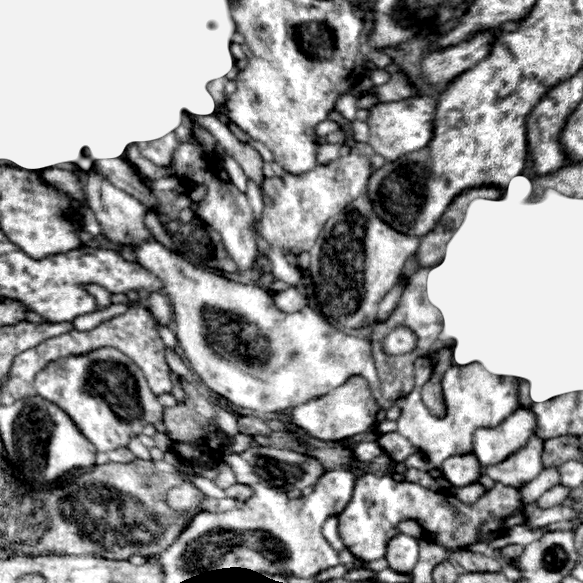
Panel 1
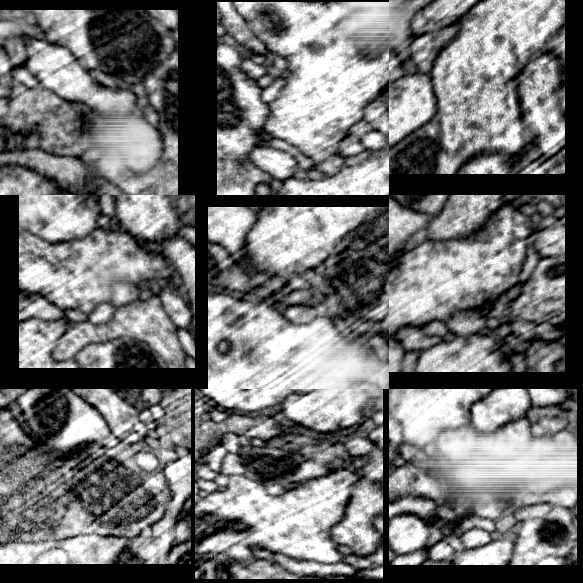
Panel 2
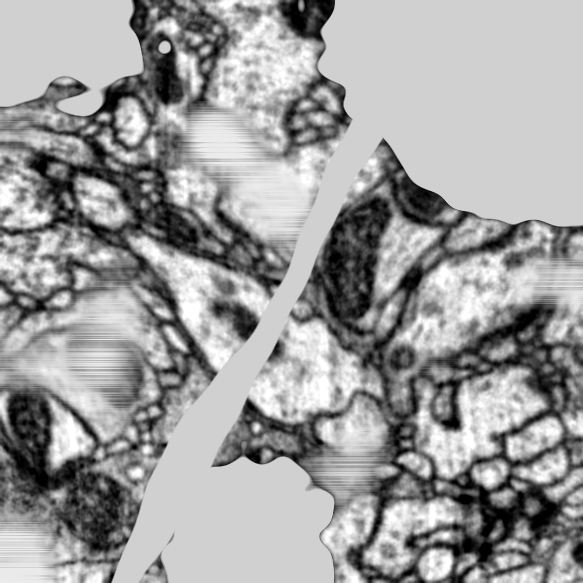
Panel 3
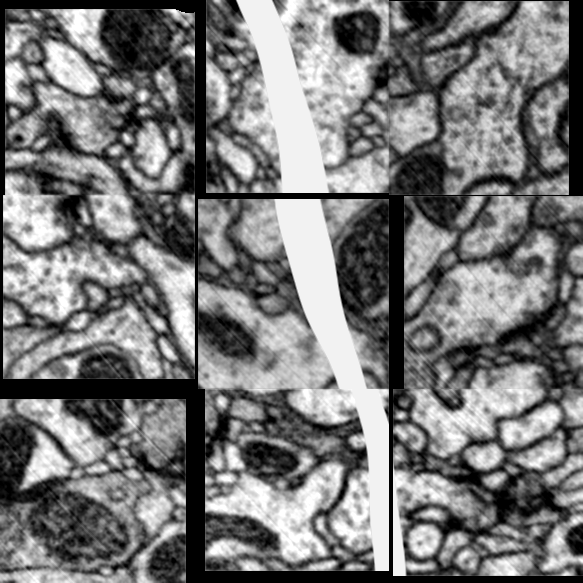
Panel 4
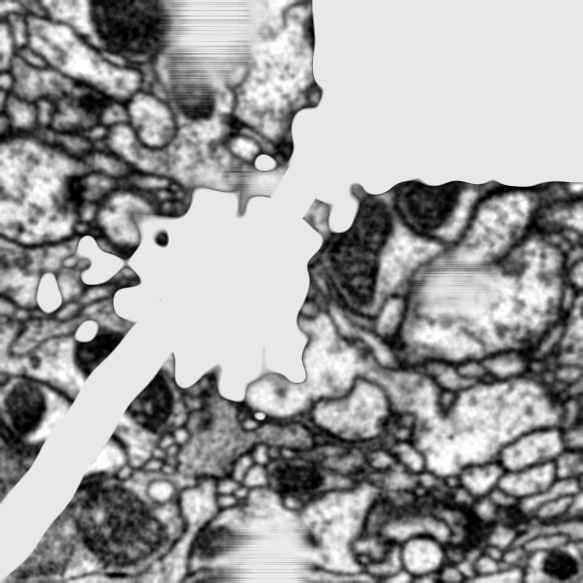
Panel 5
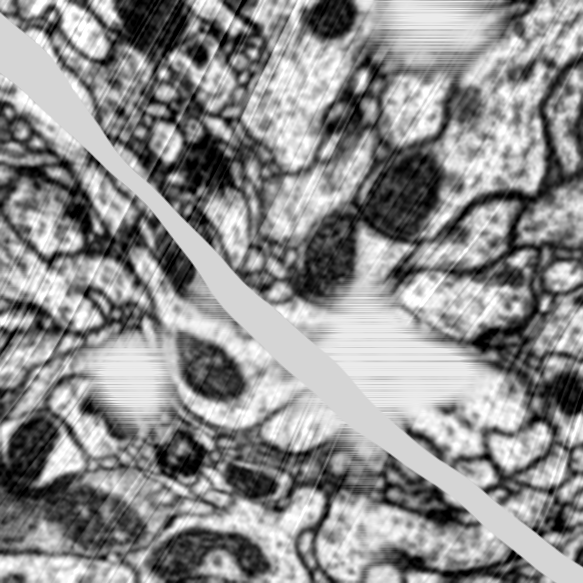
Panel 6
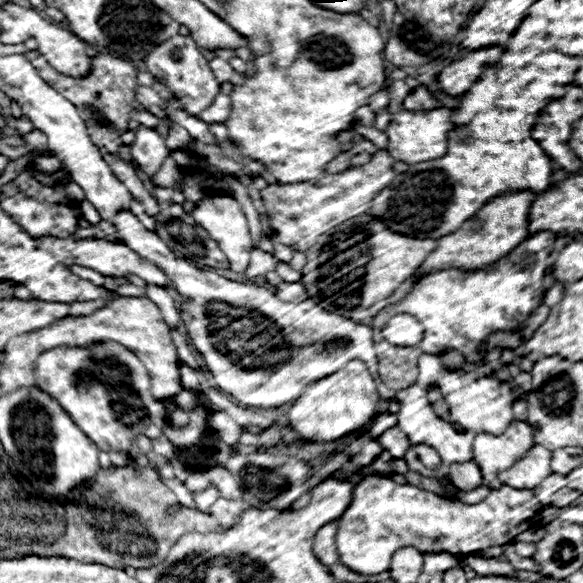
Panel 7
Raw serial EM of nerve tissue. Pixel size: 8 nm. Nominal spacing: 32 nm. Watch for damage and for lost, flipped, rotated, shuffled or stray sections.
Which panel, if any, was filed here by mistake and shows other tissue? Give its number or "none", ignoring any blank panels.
none

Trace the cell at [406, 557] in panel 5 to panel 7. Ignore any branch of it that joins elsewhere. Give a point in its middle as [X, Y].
[408, 564]

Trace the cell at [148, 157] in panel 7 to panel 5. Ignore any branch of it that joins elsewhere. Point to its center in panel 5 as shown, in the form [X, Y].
[152, 120]

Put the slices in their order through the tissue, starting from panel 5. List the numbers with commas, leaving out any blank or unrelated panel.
5, 2, 3, 4, 1, 6, 7

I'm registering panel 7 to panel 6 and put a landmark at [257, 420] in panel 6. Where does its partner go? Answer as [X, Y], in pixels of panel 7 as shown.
[294, 393]

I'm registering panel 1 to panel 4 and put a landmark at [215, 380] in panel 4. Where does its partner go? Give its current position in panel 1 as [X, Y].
[224, 382]

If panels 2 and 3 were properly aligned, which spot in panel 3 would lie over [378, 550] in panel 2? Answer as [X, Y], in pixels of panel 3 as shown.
[409, 567]

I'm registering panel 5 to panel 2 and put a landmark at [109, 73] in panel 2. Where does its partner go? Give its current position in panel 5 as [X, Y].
[114, 51]

